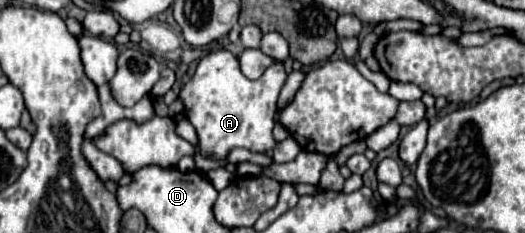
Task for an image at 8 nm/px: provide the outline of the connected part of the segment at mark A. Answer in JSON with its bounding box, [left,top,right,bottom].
[180,49,288,161]

